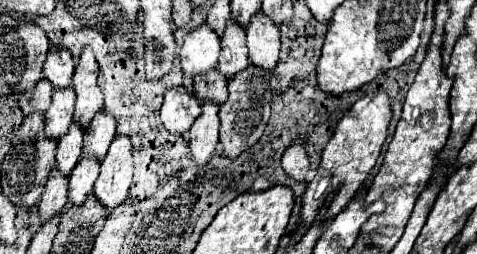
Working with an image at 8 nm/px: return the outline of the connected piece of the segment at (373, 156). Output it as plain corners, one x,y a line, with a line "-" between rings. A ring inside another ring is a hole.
377,89
375,93
365,93
363,97
359,97
359,101
355,101
355,105
349,109
349,113
341,117
341,121
335,125
335,133
331,135
329,143
323,149
317,175
305,189
303,209
301,209
301,225
309,227
313,223
317,211
323,205
323,199
320,198
325,194
325,188
328,188
329,181
331,181
331,191
335,191
341,185
341,189
337,191
337,195
327,211
331,217
337,215
347,205
347,201
361,189
369,171
377,163
379,151
387,137
389,121
391,121
391,103
389,103
387,91
383,91
383,89

